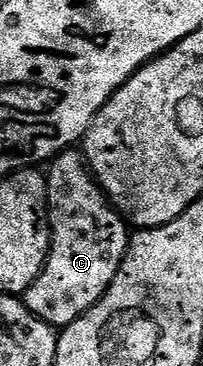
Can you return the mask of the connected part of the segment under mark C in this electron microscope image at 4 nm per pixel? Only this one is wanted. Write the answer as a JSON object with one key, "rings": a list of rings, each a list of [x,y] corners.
{"rings":[[[83,151],[59,152],[47,165],[46,175],[48,177],[48,227],[52,233],[52,244],[48,247],[48,261],[44,263],[44,268],[35,282],[22,293],[22,299],[24,305],[39,320],[45,320],[57,330],[63,330],[82,314],[86,314],[104,297],[110,282],[114,282],[114,274],[118,274],[120,263],[128,249],[130,231],[128,232],[129,225],[125,217],[117,211],[96,177],[92,175]]]}

